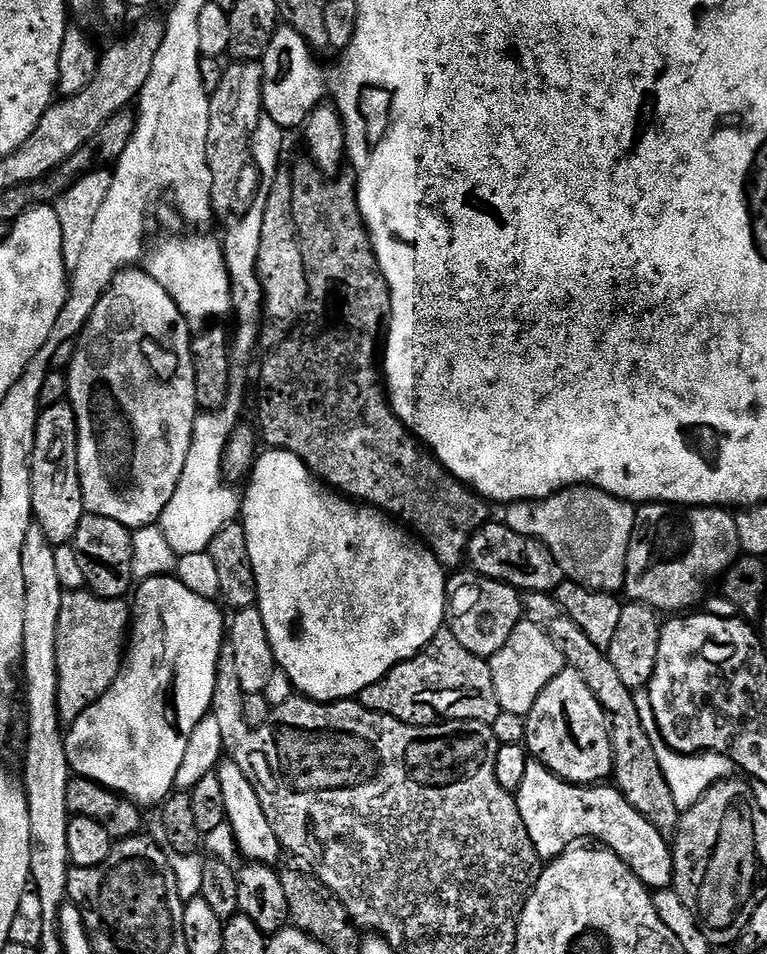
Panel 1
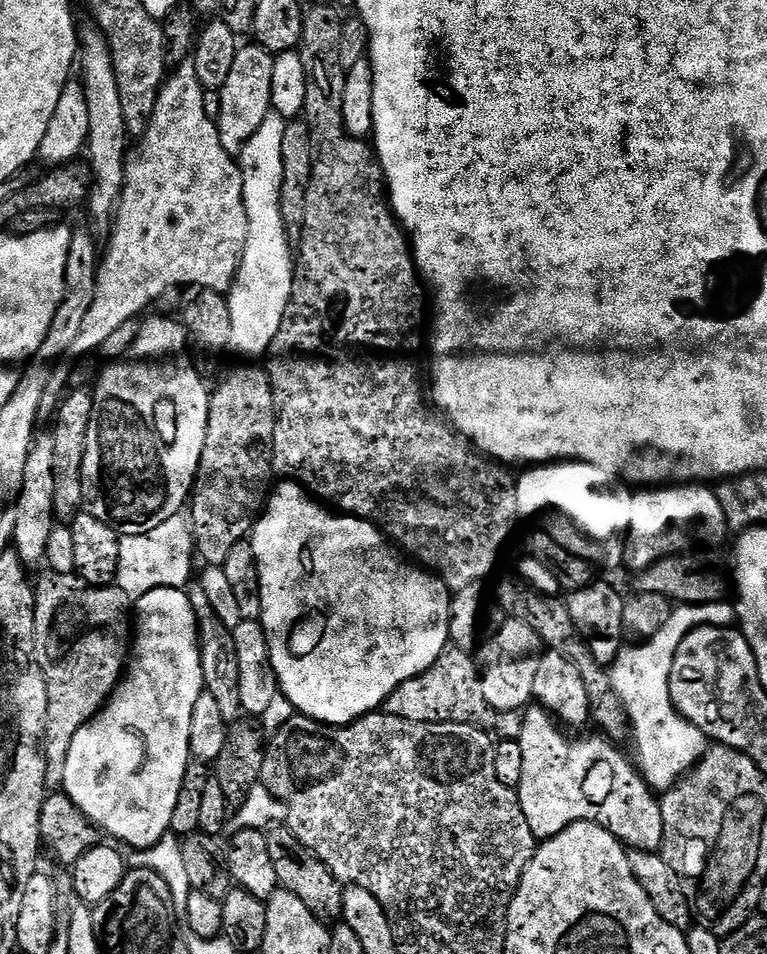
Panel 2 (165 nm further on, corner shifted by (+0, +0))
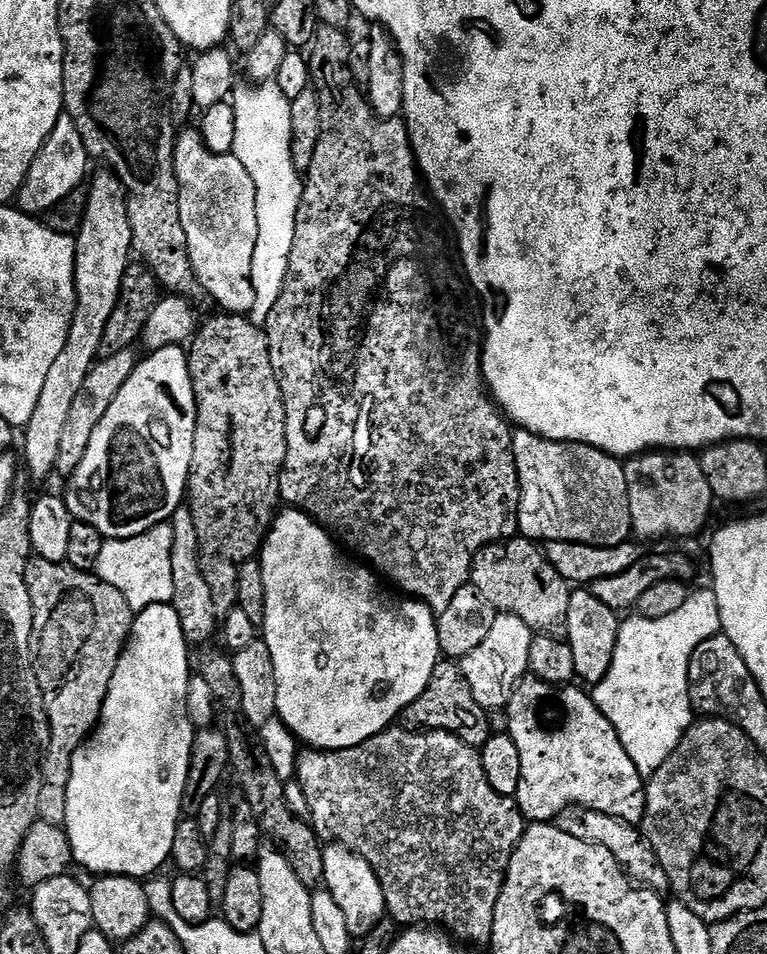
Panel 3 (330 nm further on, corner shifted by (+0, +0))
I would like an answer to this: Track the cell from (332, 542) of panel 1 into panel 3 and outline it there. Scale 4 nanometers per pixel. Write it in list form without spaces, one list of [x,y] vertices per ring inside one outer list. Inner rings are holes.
[[[293,507],[284,511],[281,511],[273,520],[272,527],[264,537],[264,543],[258,553],[262,566],[262,582],[266,586],[266,610],[262,625],[262,639],[266,642],[266,646],[270,646],[270,658],[274,658],[274,678],[278,686],[276,716],[293,732],[297,741],[304,743],[305,740],[308,743],[305,745],[309,749],[331,750],[358,746],[371,736],[383,732],[385,728],[393,727],[397,723],[398,717],[406,710],[406,706],[410,706],[410,702],[414,702],[420,697],[422,690],[426,690],[437,664],[442,660],[438,642],[438,626],[436,625],[438,616],[421,600],[401,598],[399,595],[391,596],[383,588],[385,585],[382,583],[381,577],[371,567],[365,566],[355,559],[347,560],[343,556],[345,553],[338,547],[337,541],[333,539],[328,529],[320,527],[308,513]]]

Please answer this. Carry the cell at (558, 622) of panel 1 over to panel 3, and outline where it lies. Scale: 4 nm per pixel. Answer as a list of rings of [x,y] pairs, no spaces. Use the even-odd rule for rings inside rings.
[[[527,538],[497,540],[496,543],[485,546],[485,548],[472,559],[472,574],[470,577],[470,584],[471,587],[478,590],[478,594],[482,594],[482,598],[486,598],[486,602],[490,602],[490,606],[494,606],[496,608],[497,613],[522,618],[522,622],[526,622],[526,626],[530,626],[540,634],[552,634],[557,630],[563,629],[564,623],[566,622],[566,610],[570,610],[570,598],[573,594],[573,589],[570,587],[568,581],[562,578],[562,574],[558,574],[558,570],[554,570],[554,566],[548,560],[548,555],[544,552],[543,547],[541,547],[537,541]]]

